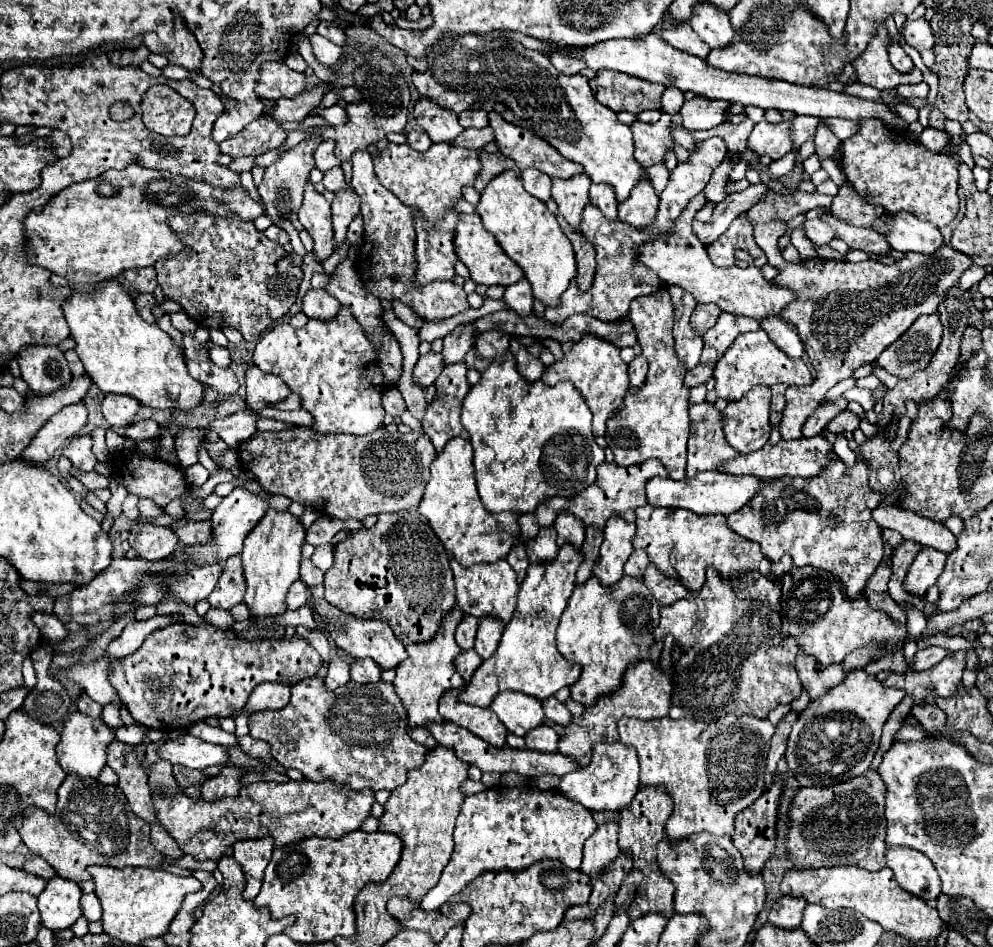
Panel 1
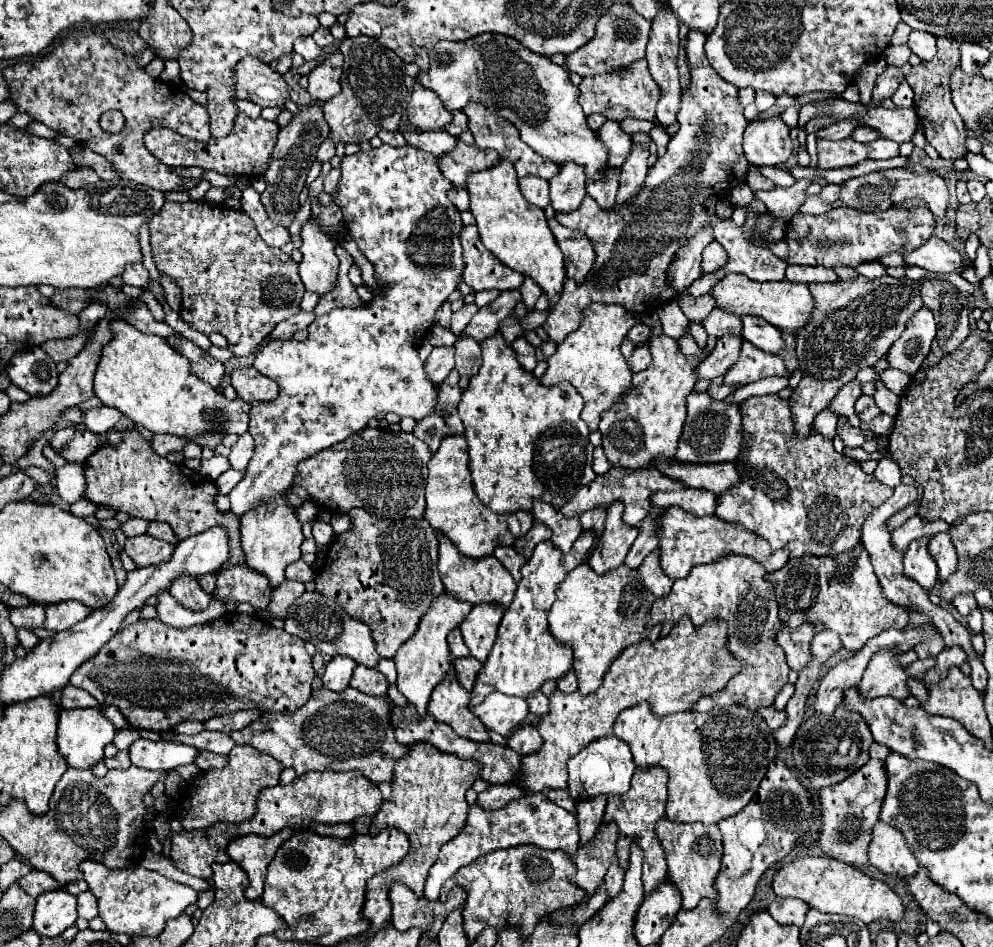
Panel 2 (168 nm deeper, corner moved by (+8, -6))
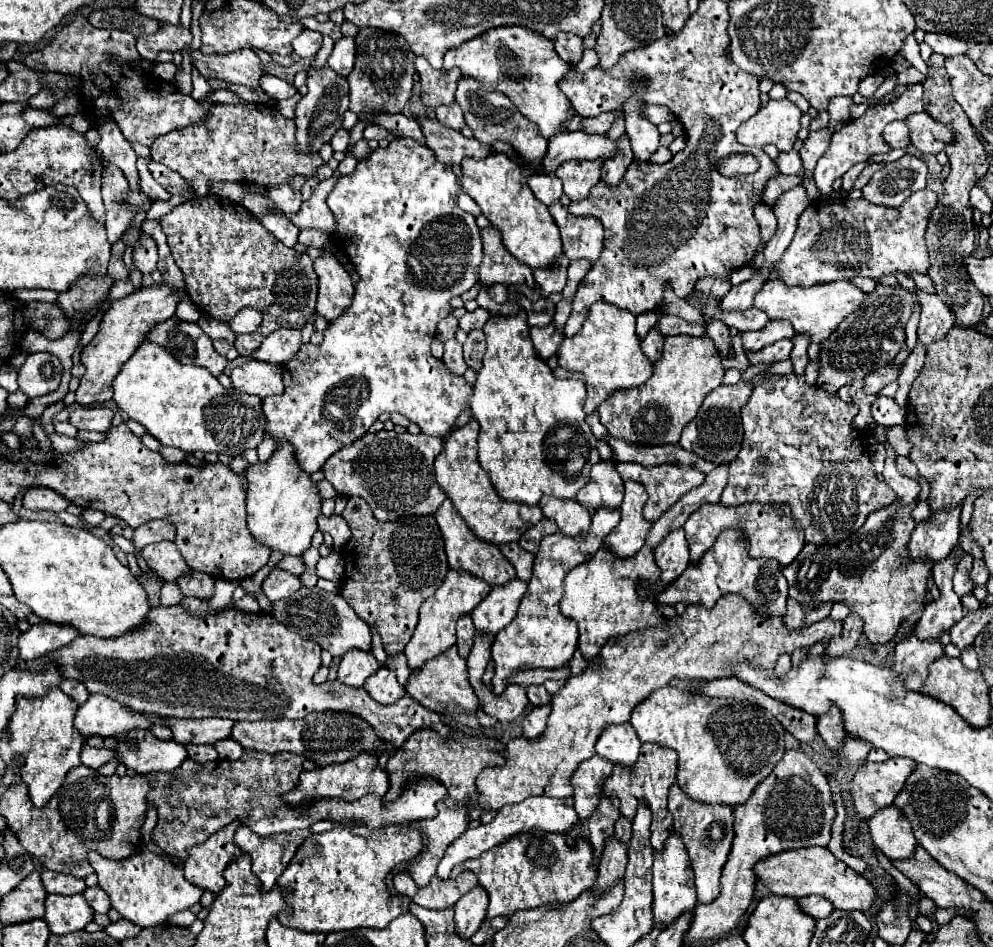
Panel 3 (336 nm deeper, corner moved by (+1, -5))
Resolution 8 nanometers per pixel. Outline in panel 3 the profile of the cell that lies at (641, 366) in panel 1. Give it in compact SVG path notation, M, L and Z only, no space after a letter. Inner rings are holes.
M651 328L649 334L641 342L641 348L643 348L645 356L649 358L649 362L655 364L661 358L661 354L663 354L663 336L655 328Z

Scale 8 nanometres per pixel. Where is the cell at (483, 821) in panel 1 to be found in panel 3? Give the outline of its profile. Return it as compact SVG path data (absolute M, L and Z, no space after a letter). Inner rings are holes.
M543 794L537 796L537 798L527 798L523 802L503 806L497 812L497 816L493 818L493 822L481 824L481 826L475 826L475 828L467 828L455 842L451 842L451 846L445 850L445 856L441 858L441 862L437 866L437 878L439 880L447 880L449 872L453 870L453 866L457 866L457 864L461 864L465 860L471 860L471 858L479 858L483 852L491 850L493 846L503 844L505 840L509 840L509 838L513 838L517 834L523 834L523 832L529 832L529 830L543 830L543 832L567 834L577 824L579 824L579 816L577 816L575 808L565 806L563 800L549 798L549 796L543 796Z

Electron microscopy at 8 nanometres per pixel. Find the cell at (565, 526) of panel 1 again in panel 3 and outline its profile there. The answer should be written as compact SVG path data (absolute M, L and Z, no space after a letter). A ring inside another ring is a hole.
M543 496L539 508L547 518L555 520L559 532L569 538L585 536L589 530L591 514L587 514L587 510L583 510L583 506L579 506L579 502L575 500L559 500L553 496Z

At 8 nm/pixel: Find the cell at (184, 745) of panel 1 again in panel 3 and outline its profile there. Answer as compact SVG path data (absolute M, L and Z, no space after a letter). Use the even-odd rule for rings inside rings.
M131 730L117 736L117 754L127 768L147 772L173 772L187 758L187 748L175 740L157 740L149 730Z

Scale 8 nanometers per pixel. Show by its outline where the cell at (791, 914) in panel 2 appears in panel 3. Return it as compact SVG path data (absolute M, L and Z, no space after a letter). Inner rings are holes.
M805 896L805 898L799 898L797 902L799 902L801 910L815 920L827 918L827 914L831 914L831 910L833 910L831 902L827 902L825 898L819 898L819 896Z

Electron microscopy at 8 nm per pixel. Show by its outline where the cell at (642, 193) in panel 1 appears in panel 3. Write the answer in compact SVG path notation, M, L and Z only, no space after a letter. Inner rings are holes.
M625 102L625 126L633 148L633 160L649 162L651 154L659 148L659 132L647 118L643 118L641 108L641 102Z

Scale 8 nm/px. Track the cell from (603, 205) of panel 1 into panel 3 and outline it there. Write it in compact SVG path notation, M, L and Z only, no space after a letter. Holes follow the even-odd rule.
M621 136L617 142L619 142L619 154L615 154L615 158L609 158L601 166L601 182L605 182L609 188L615 188L621 184L621 180L625 178L627 166L633 162L627 136Z

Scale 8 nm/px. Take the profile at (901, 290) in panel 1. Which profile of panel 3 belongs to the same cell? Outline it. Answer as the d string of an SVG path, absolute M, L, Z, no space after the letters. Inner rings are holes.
M877 284L871 294L865 294L865 302L849 318L845 318L827 340L819 344L819 374L815 386L829 394L837 394L841 386L861 380L871 370L891 364L905 344L905 324L913 308L915 298L907 288Z

